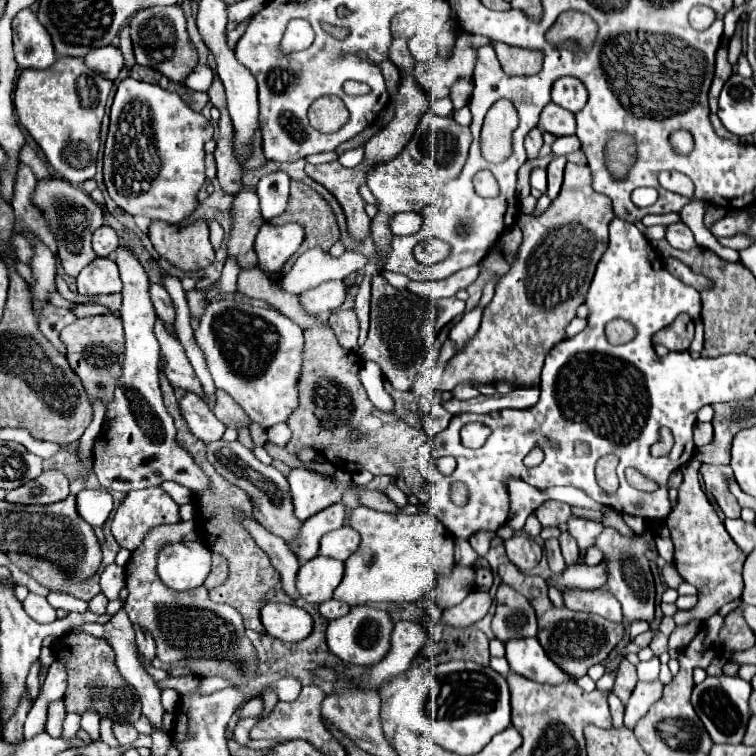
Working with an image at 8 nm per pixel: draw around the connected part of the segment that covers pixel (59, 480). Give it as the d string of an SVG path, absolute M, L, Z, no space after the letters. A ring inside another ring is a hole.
M44 470L36 480L8 492L6 500L14 504L52 504L70 494L68 476L62 470Z

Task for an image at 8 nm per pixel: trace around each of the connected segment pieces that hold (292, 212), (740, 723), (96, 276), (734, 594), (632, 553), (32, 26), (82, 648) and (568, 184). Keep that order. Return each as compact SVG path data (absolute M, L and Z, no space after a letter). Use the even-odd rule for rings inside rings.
M292 180L290 186L288 210L280 218L272 220L272 224L286 222L300 222L306 230L306 240L298 252L308 248L330 250L330 246L340 238L338 222L328 202L316 190L298 180Z
M724 674L722 676L706 676L706 680L702 684L694 686L692 706L716 744L740 744L742 742L746 724L750 718L750 710L748 710L750 692L752 692L752 686L746 680L742 680L738 676L730 678Z
M96 258L78 274L78 294L114 294L122 292L118 266L112 258Z
M692 458L688 464L684 464L680 470L684 474L684 482L678 488L678 500L672 512L666 518L666 524L670 528L676 552L674 552L674 566L680 572L680 576L696 586L700 590L698 604L692 610L676 612L674 620L678 626L688 624L692 620L706 622L712 614L718 612L720 606L736 600L742 596L742 564L746 560L744 552L732 542L732 538L726 534L726 528L722 520L718 518L714 506L708 502L704 490L698 482L698 468L700 462Z
M604 528L596 540L596 546L604 550L604 558L610 562L606 586L622 604L624 620L652 622L654 620L654 578L648 566L648 558L644 556L644 552L650 548L644 536L636 534L636 538L624 538L616 528Z
M20 10L12 28L14 56L20 68L48 68L56 62L52 38L32 10Z
M66 634L54 644L54 654L64 660L68 668L68 690L64 694L66 712L82 714L90 708L100 716L108 716L112 722L136 722L140 718L140 700L136 698L136 690L132 690L118 672L116 654L108 640L88 634ZM100 698L108 698L108 702Z
M568 162L564 172L564 184L560 194L550 202L546 212L538 218L520 216L518 226L524 232L524 240L514 256L512 268L504 274L498 284L492 302L484 308L482 324L468 348L456 356L452 356L442 374L440 390L452 390L458 384L478 382L478 384L496 384L510 382L512 386L538 386L540 370L544 366L544 358L554 344L566 338L564 328L576 316L576 308L586 300L586 292L590 288L596 264L608 246L608 224L614 218L612 202L608 196L596 194L592 190L592 176L586 166L578 166Z

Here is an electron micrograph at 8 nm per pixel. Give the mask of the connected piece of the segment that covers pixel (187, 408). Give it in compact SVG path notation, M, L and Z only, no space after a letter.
M186 392L184 398L180 400L180 408L182 408L182 416L190 426L190 432L196 438L200 438L202 442L214 442L222 438L226 426L214 416L210 406L198 394Z

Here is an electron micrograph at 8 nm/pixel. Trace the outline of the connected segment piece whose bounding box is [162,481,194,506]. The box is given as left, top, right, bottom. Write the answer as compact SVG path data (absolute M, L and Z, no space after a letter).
M166 481L162 484L162 488L174 498L174 502L176 504L190 504L192 500L194 500L194 494L188 490L188 488L184 488L184 486L180 486L180 484L174 484L172 481Z

